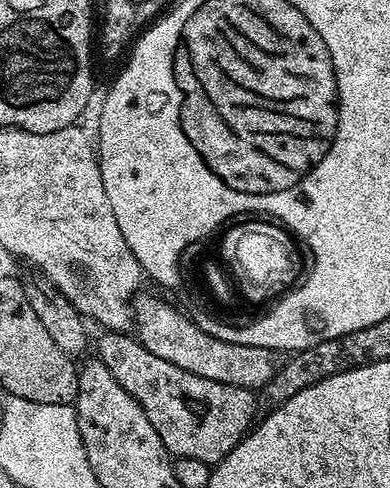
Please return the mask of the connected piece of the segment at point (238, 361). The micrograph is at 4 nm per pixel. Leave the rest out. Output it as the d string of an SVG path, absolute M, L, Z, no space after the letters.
M146 291L140 292L134 298L133 321L137 329L139 325L137 339L149 351L153 351L153 355L174 363L181 367L181 371L201 375L201 379L213 379L217 383L229 383L233 387L245 387L252 391L262 390L263 386L269 383L269 379L277 375L281 364L280 350L249 347L217 339L201 327L197 327L197 323L191 320L186 312L176 309L169 302L162 301Z

